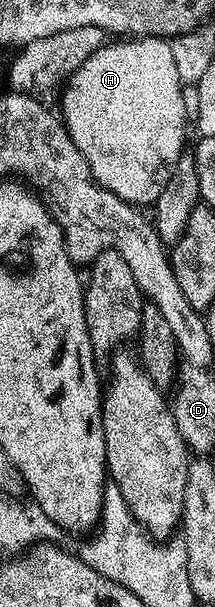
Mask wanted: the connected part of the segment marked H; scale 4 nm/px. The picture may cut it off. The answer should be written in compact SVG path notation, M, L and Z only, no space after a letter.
M160 37L111 40L109 43L102 45L96 55L89 58L83 66L77 69L61 90L61 93L63 93L60 116L66 125L68 135L72 135L72 143L76 143L80 147L80 155L84 155L84 159L88 159L88 165L92 167L92 173L100 184L108 191L112 191L112 195L124 199L130 205L153 206L163 191L164 185L168 183L173 168L176 167L177 160L184 152L182 144L186 141L186 97L182 94L182 90L184 90L184 84L176 69L176 58L173 54L171 42Z

